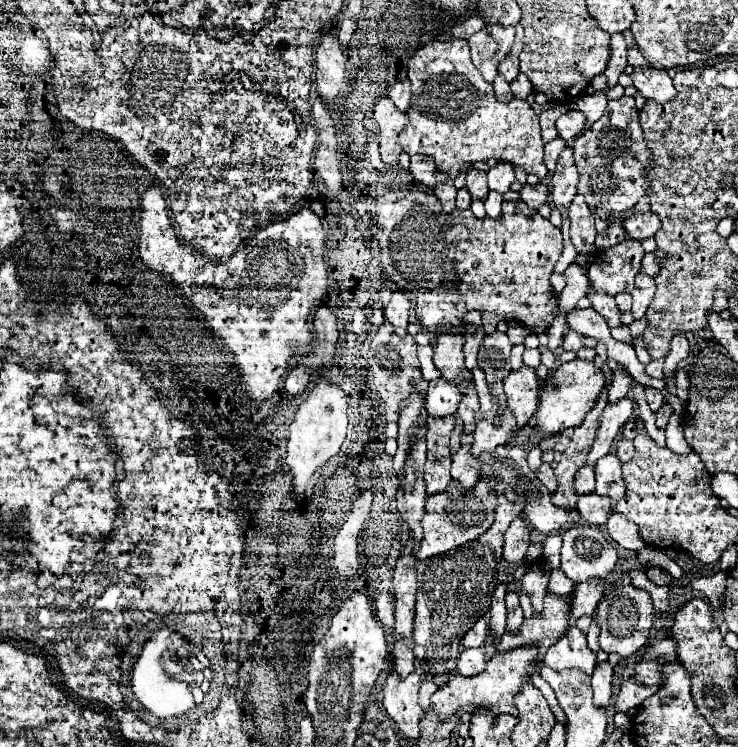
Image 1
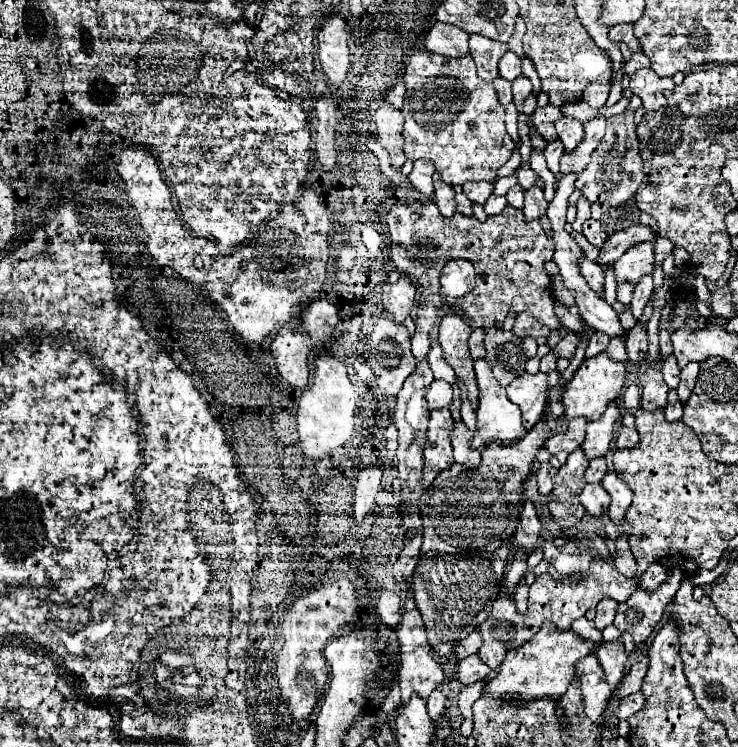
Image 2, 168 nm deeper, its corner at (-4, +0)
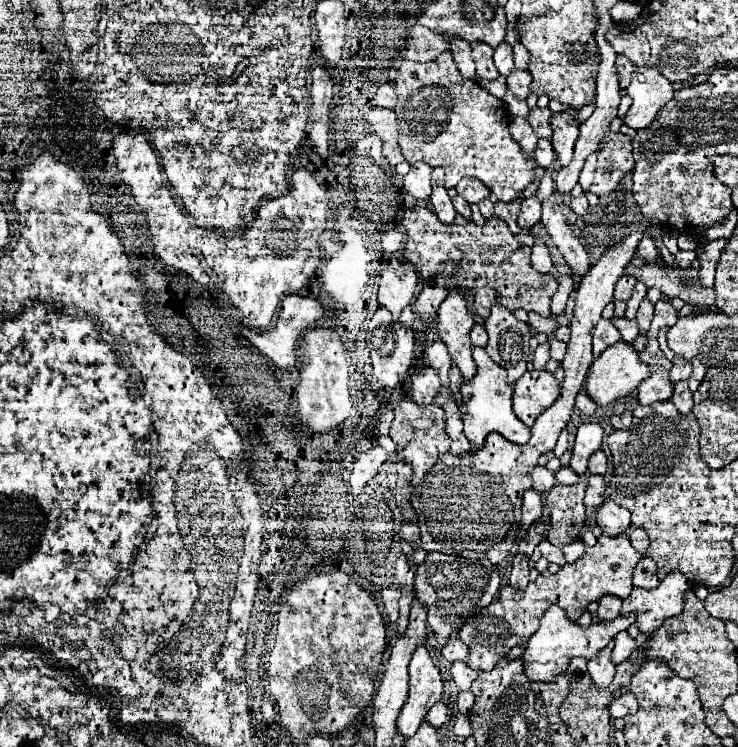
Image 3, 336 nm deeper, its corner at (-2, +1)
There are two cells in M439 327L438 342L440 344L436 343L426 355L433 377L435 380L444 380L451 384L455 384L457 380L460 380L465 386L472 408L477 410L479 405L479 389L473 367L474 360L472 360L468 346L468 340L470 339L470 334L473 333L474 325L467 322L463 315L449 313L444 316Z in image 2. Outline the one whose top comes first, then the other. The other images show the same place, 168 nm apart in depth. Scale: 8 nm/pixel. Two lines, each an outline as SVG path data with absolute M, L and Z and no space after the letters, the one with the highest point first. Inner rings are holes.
M449 313L444 316L439 327L438 342L442 347L444 359L452 366L457 380L465 386L472 408L477 410L479 389L473 367L474 360L468 346L474 325L467 322L463 315Z
M436 343L431 348L426 355L426 359L428 360L434 379L455 384L457 382L456 374L454 374L452 366L448 365L448 362L444 359L441 345Z

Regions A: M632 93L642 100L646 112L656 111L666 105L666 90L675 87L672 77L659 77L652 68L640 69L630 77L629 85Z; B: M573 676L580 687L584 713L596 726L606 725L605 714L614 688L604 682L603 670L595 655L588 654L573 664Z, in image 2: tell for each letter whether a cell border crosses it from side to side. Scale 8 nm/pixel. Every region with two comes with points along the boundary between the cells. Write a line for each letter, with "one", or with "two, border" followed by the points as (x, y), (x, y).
A: one
B: one

